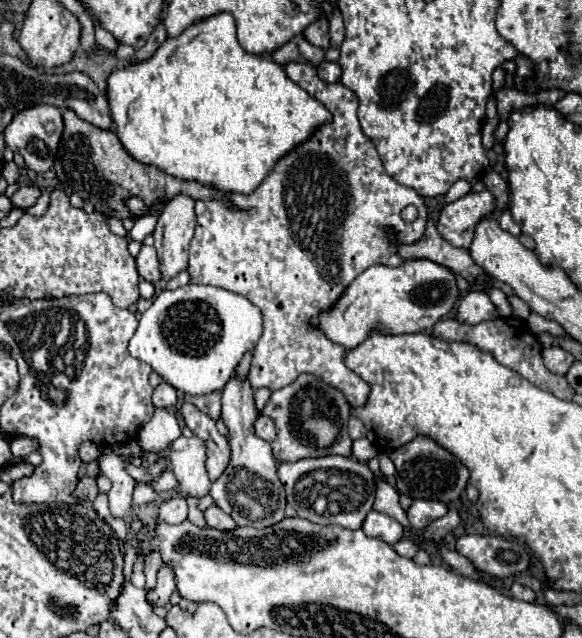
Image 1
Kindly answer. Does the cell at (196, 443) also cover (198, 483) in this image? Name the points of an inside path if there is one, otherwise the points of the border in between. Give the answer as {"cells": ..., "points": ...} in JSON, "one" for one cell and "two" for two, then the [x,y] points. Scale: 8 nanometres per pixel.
{"cells":"one","points":[[197,464]]}

